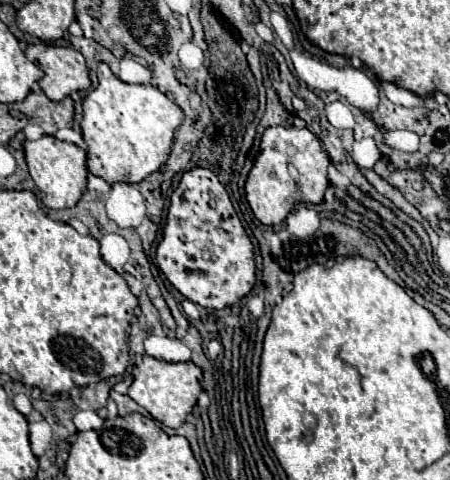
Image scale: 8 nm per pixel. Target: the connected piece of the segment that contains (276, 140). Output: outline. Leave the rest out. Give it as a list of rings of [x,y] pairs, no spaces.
[[[269,127],[261,139],[261,155],[257,157],[245,183],[247,201],[255,217],[263,225],[279,225],[291,213],[295,203],[321,203],[329,185],[329,161],[331,159],[323,143],[307,127]]]

